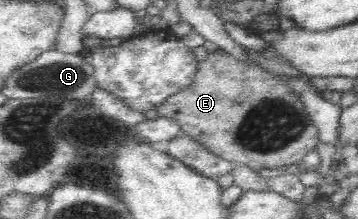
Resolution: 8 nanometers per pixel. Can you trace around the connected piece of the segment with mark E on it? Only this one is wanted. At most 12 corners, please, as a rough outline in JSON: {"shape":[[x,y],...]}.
{"shape":[[218,49],[156,108],[216,157],[300,164],[319,133],[298,95]]}

